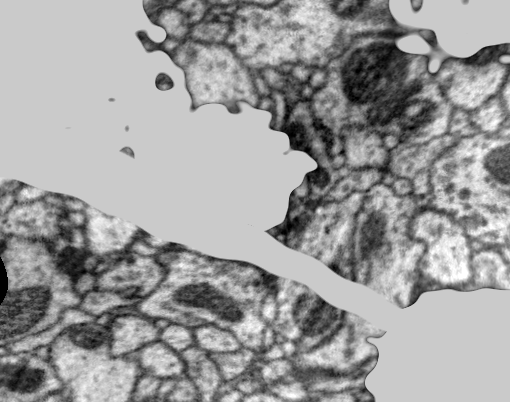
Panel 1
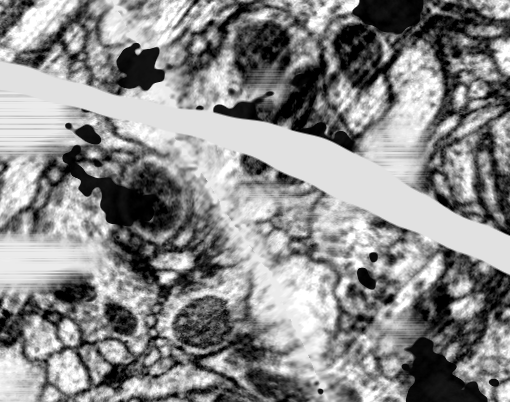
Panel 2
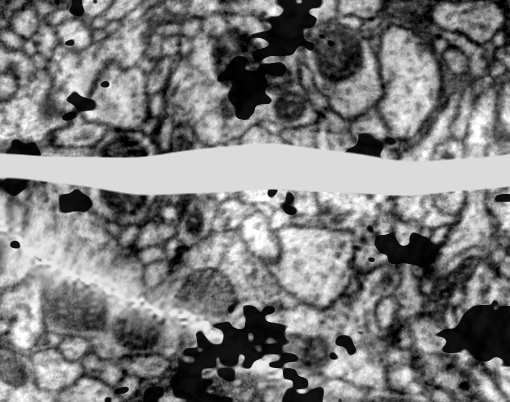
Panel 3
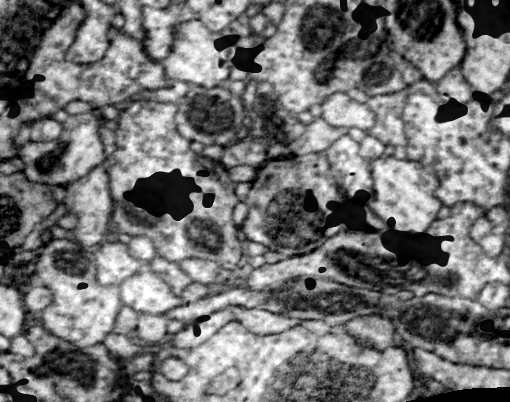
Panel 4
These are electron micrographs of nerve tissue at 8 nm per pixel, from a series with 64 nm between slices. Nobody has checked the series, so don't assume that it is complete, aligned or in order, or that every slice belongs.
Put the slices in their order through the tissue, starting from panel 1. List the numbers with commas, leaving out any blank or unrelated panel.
1, 2, 4, 3

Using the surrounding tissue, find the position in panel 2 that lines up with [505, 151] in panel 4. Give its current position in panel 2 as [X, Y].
[427, 259]

